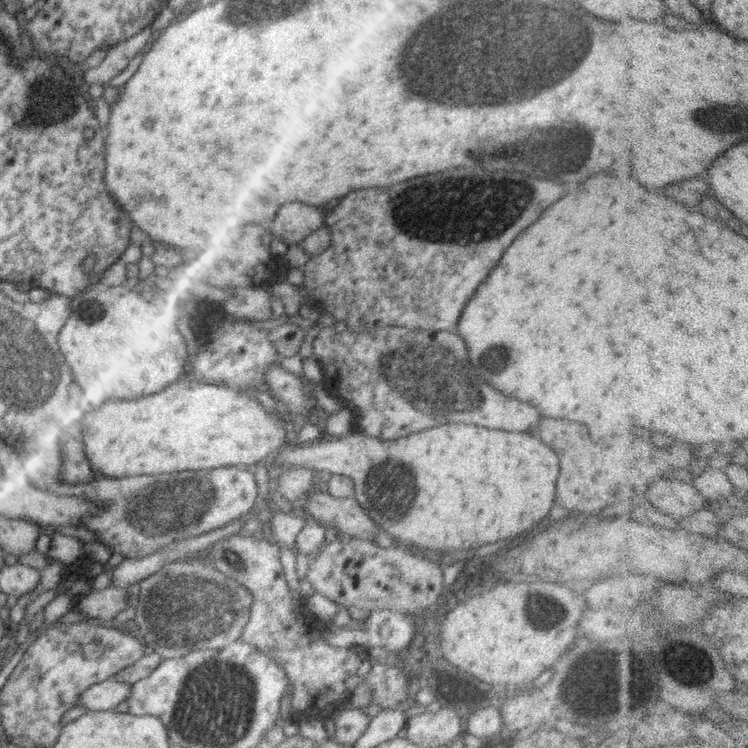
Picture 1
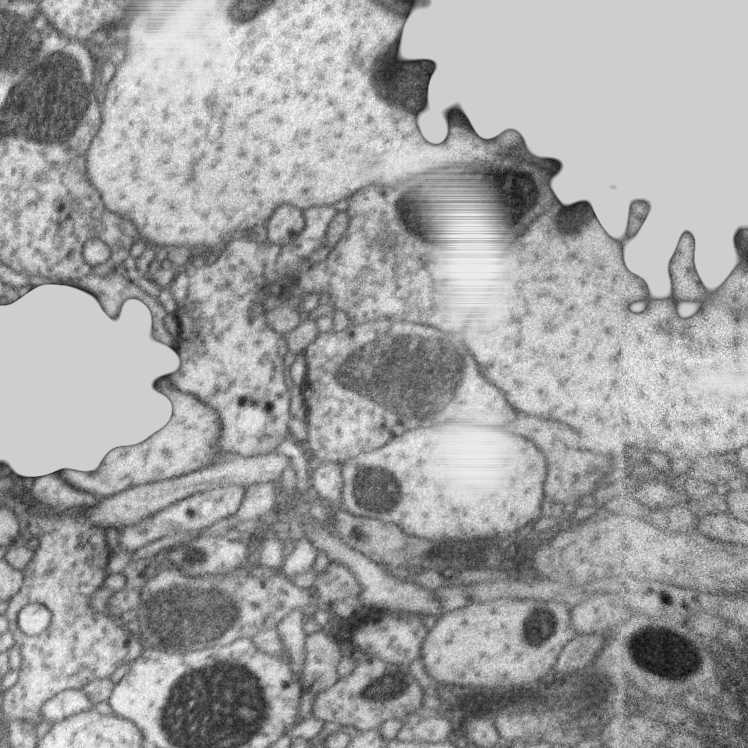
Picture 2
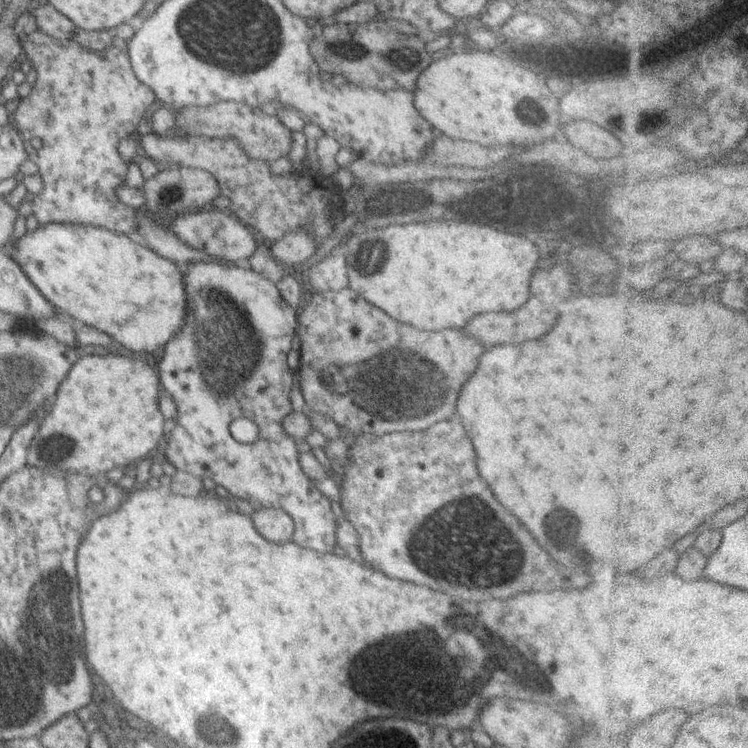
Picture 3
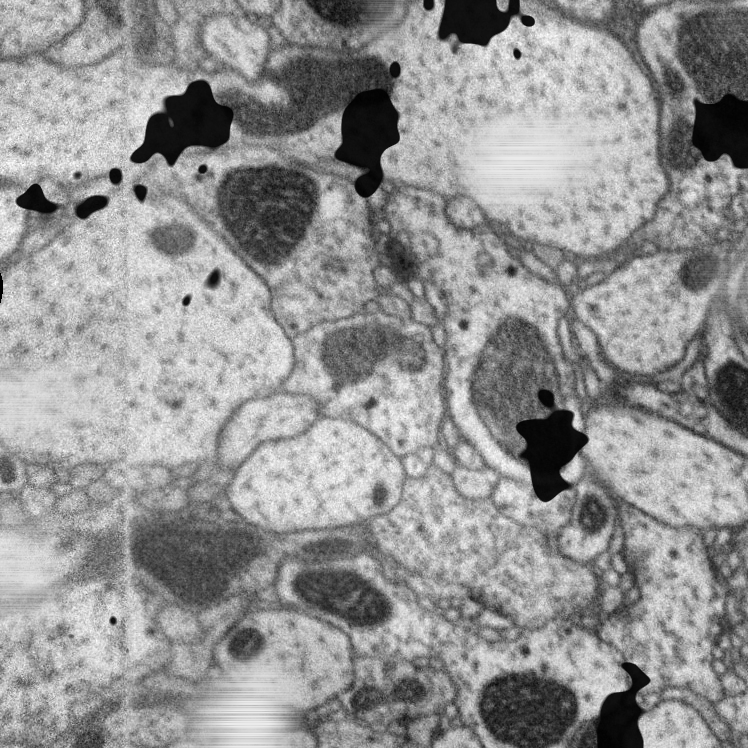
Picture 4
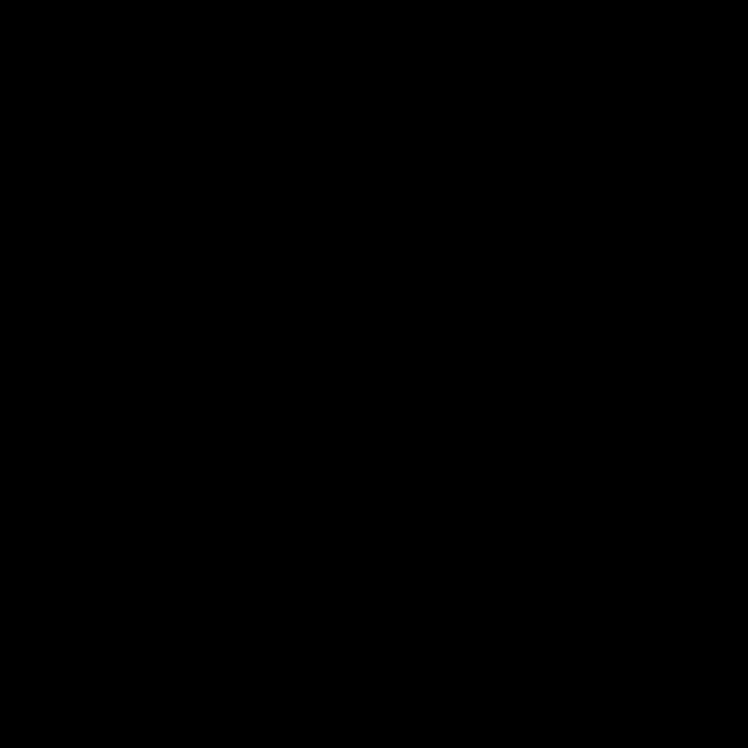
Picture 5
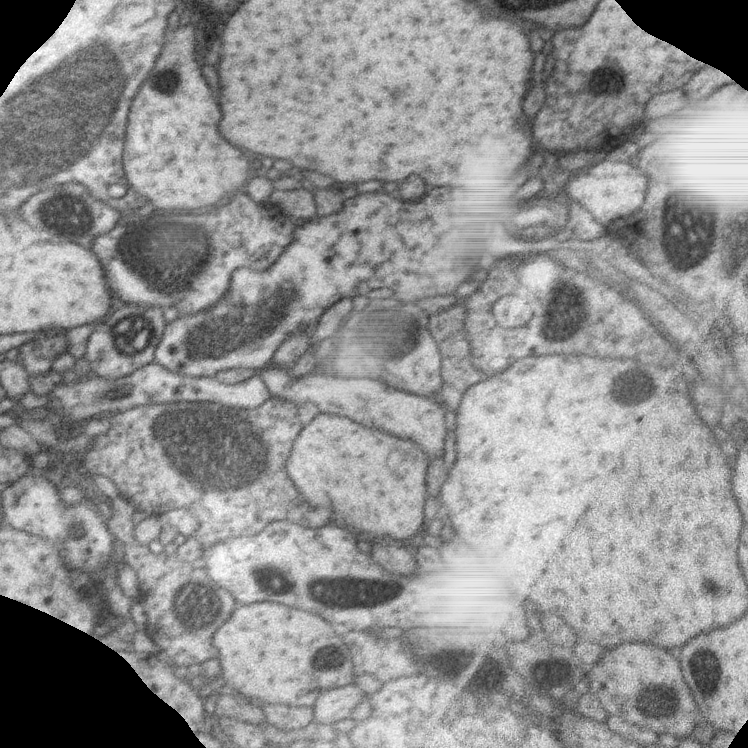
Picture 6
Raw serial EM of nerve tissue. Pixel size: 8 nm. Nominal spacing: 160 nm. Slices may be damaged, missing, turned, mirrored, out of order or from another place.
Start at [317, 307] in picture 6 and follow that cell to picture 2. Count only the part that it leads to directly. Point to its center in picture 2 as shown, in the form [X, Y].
[226, 355]

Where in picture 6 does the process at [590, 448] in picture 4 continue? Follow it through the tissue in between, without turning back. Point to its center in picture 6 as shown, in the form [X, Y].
[13, 277]

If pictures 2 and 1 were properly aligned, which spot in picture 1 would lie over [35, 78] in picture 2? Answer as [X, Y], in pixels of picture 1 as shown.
[31, 82]

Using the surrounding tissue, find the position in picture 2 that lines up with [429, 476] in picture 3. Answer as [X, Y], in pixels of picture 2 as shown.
[434, 274]

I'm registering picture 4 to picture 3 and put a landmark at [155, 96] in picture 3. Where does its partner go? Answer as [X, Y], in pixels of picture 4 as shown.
[603, 642]

